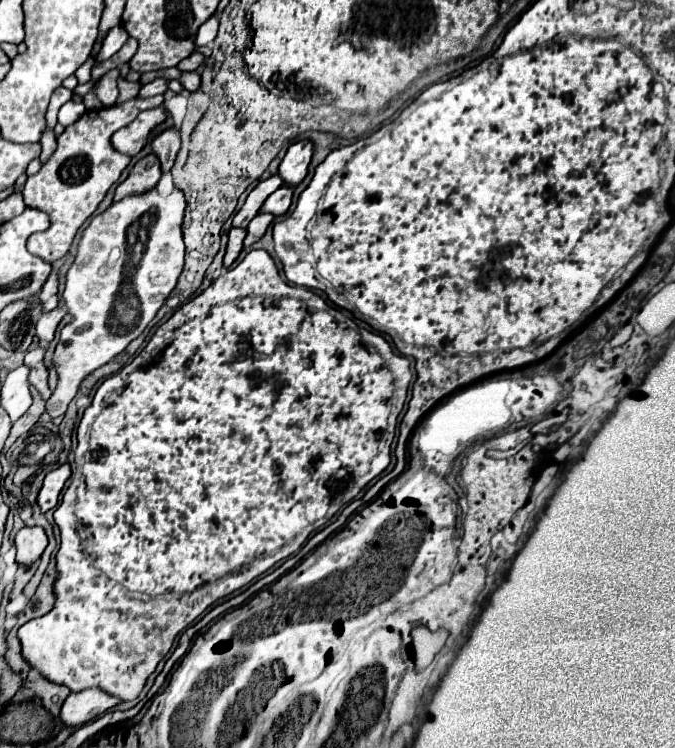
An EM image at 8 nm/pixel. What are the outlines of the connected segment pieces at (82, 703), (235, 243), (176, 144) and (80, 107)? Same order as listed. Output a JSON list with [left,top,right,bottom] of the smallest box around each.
[[59,689,119,727],[223,229,245,267],[151,127,181,171],[59,101,85,127]]

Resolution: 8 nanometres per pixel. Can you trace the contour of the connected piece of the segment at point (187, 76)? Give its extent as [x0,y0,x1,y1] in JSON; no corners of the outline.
[179,71,201,91]

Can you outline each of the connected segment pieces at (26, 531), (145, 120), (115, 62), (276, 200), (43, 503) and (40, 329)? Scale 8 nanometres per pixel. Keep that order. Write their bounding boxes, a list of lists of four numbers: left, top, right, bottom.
[[15,527,47,567],[111,107,165,155],[93,37,137,79],[261,187,293,217],[37,463,71,513],[35,307,63,343]]

